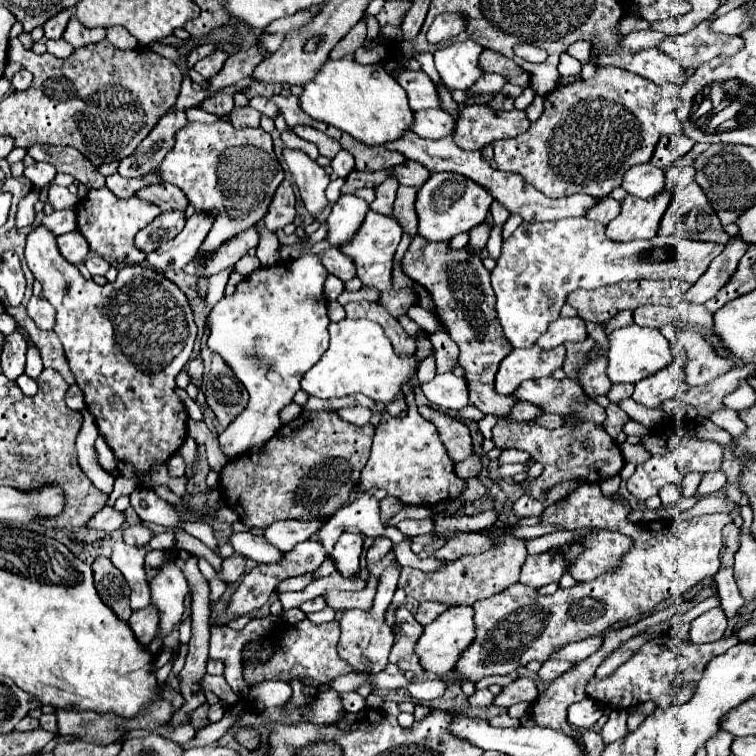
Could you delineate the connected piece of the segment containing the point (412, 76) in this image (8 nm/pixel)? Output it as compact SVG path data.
M404 69L404 71L400 71L400 75L396 75L396 81L404 87L412 111L440 107L436 83L424 71Z

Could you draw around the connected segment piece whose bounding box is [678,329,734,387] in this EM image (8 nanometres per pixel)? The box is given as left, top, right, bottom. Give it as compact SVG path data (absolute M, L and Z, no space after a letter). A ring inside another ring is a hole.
M694 329L680 331L678 343L686 351L686 383L690 387L704 385L734 367L730 359L718 357L708 339Z

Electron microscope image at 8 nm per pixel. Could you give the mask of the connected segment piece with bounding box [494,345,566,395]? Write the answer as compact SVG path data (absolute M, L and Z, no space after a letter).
M562 345L550 351L542 351L538 347L512 349L500 363L494 387L498 393L510 395L522 381L552 377L552 373L562 367L564 357L566 349Z

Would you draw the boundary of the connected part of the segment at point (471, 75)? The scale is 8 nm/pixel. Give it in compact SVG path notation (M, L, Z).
M456 41L434 53L434 67L440 73L444 87L448 89L468 89L482 75L478 67L478 57L482 47L476 41Z

